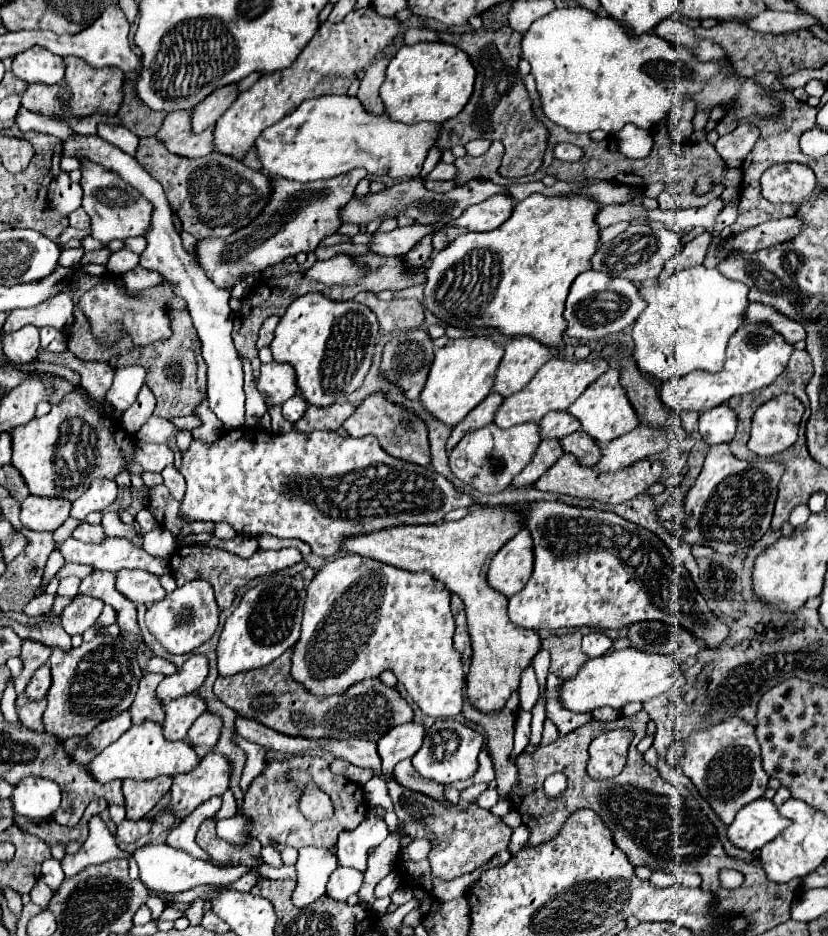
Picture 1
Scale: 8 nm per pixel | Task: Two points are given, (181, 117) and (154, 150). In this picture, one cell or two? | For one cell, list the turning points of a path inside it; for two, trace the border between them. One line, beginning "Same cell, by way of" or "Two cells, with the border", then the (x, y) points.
Two cells, with the border (155, 137), (159, 139), (159, 142), (163, 142), (171, 154), (181, 155), (183, 158), (202, 158), (214, 151)

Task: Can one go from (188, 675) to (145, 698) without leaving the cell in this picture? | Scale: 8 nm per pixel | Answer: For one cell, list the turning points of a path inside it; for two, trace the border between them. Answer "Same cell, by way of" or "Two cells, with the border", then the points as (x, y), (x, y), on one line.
Two cells, with the border (162, 703), (156, 697), (155, 690), (157, 689), (157, 686), (163, 681), (163, 678), (166, 677)

